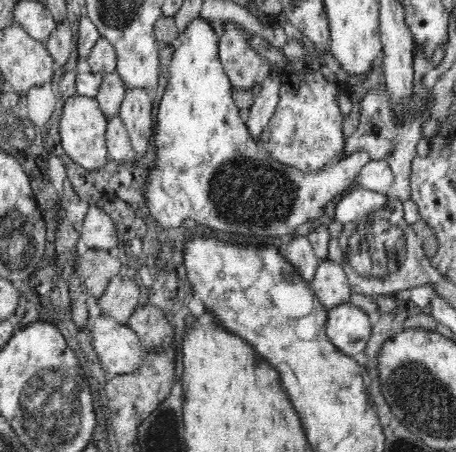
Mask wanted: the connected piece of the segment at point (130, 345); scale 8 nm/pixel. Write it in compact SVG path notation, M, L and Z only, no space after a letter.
M96 312L90 344L108 377L136 371L142 362L138 335L110 316Z

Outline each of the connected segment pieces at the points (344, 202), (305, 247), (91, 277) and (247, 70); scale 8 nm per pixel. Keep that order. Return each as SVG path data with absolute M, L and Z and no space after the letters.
M355 186L352 192L344 194L344 198L337 202L334 218L343 225L348 222L358 224L366 221L368 214L378 215L377 213L380 213L386 204L388 204L388 195Z
M297 235L292 242L289 242L286 246L285 258L295 266L295 269L304 280L308 282L314 280L320 259L316 256L307 237Z
M83 249L78 269L84 289L96 300L104 294L112 277L122 272L123 267L120 260L107 250Z
M232 21L219 34L219 59L233 89L262 85L270 74L270 62L250 47L250 32Z

